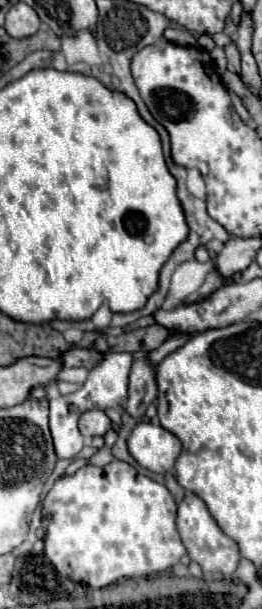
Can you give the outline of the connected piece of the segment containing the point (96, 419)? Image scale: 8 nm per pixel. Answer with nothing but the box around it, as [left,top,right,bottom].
[80,410,110,438]

